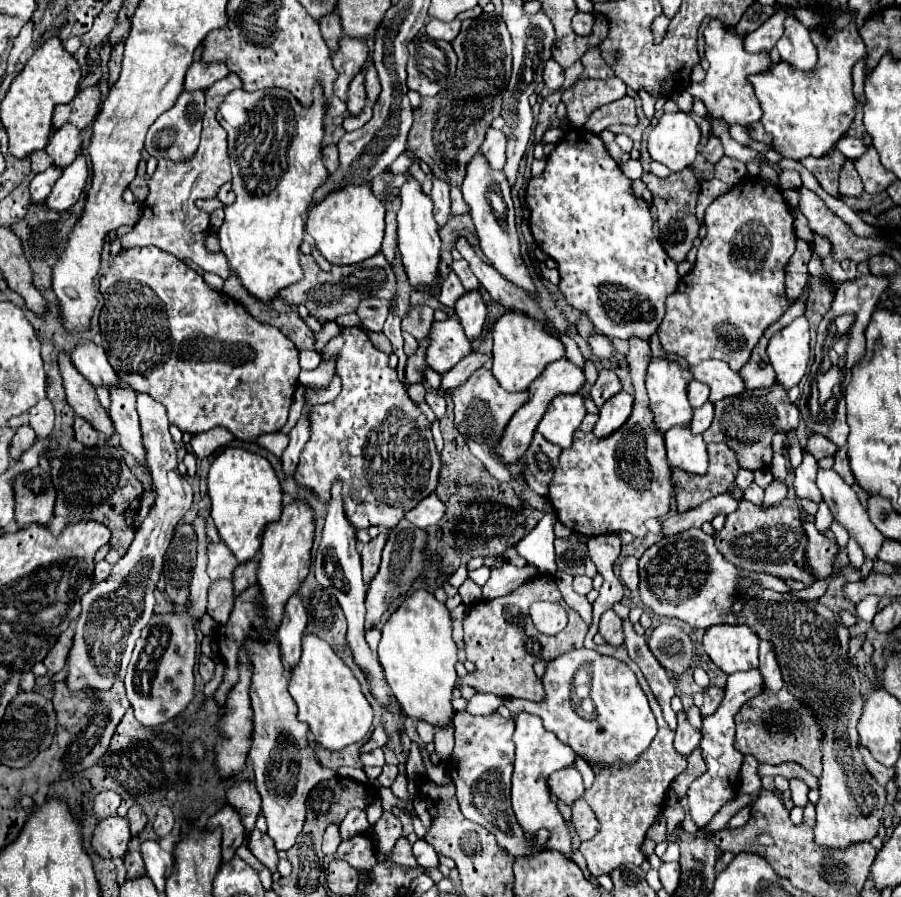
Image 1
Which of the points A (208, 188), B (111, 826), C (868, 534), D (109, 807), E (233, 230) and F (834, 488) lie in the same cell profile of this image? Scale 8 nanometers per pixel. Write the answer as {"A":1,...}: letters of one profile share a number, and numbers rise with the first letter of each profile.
{"A":1,"B":2,"C":3,"D":4,"E":5,"F":3}

